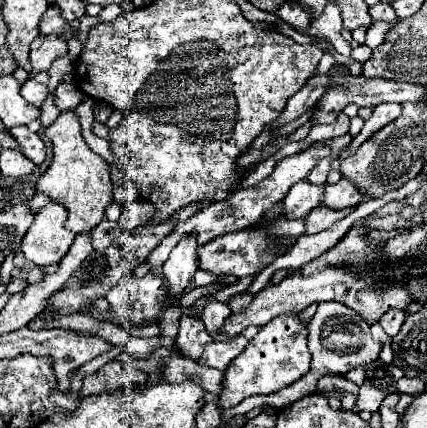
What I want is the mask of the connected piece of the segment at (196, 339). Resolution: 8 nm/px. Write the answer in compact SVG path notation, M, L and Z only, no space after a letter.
M201 297L193 303L193 307L185 309L183 311L183 323L179 323L179 353L193 359L193 361L199 361L201 353L203 353L203 347L207 343L211 343L211 335L207 333L207 329L203 327L203 321L197 317L197 313L205 307L205 303L209 301L211 297Z

